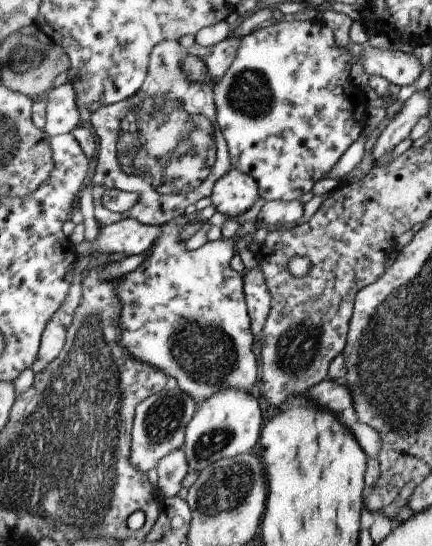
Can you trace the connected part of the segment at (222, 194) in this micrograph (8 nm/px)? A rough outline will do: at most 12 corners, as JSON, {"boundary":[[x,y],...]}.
{"boundary":[[231,168],[209,194],[214,211],[234,219],[257,197],[255,181]]}

